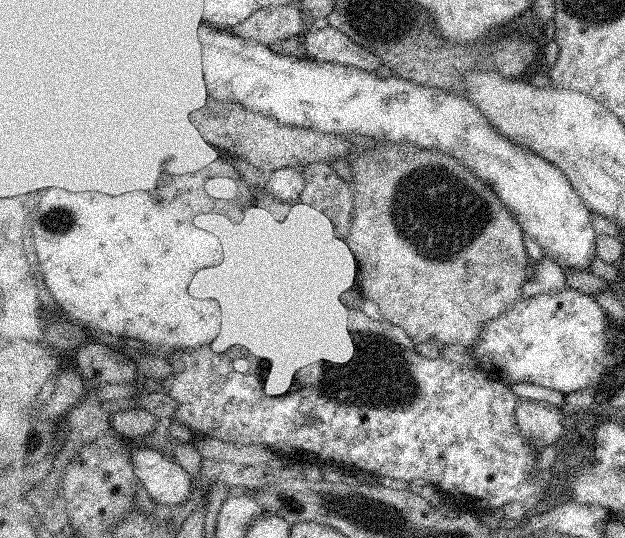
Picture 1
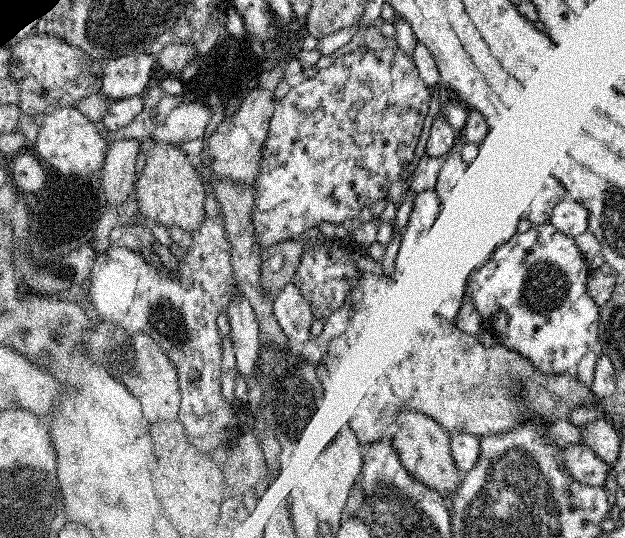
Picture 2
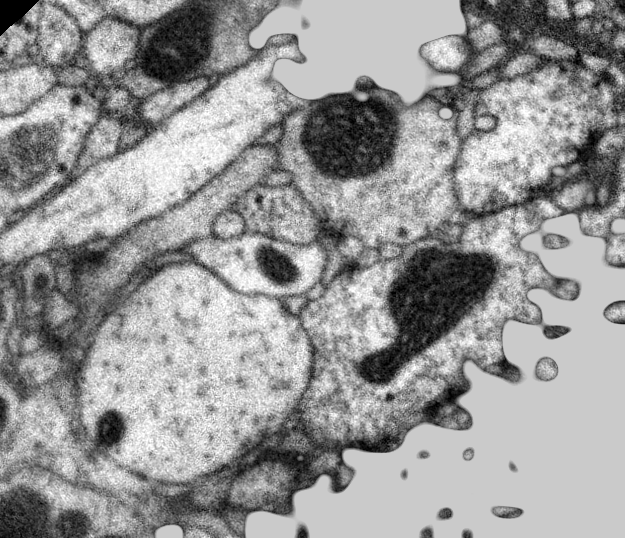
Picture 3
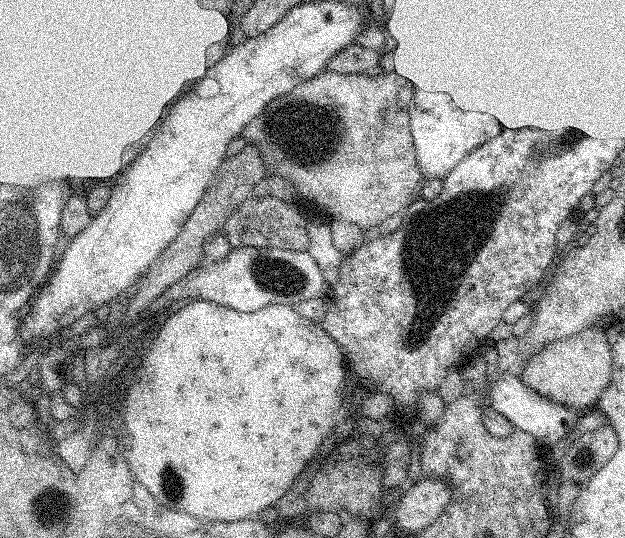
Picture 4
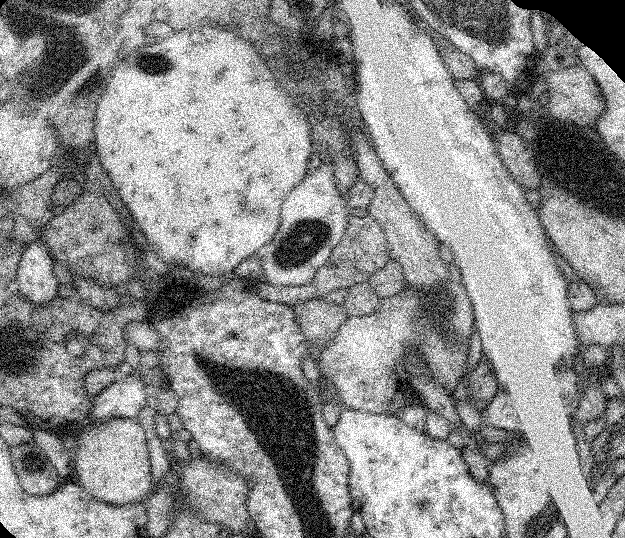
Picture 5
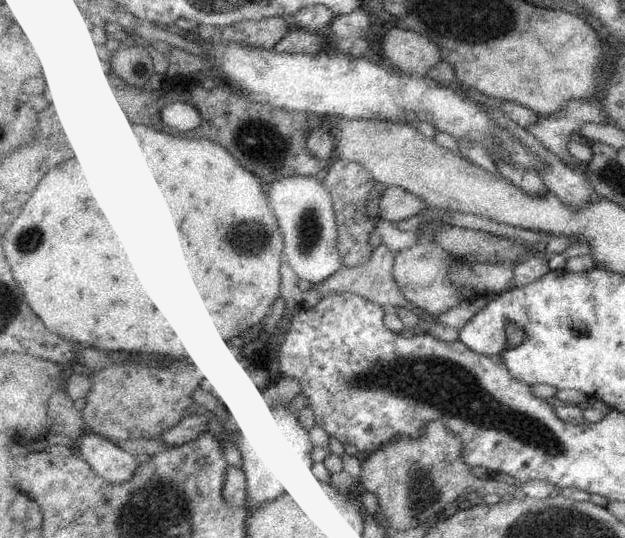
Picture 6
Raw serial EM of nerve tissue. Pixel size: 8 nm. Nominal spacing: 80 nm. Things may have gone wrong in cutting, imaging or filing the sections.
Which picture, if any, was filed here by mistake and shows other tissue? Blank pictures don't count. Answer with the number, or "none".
2

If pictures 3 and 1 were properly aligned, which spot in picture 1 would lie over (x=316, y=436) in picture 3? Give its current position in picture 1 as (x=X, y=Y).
(x=189, y=381)

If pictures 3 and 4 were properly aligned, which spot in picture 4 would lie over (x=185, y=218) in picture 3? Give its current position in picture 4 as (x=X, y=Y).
(x=175, y=260)

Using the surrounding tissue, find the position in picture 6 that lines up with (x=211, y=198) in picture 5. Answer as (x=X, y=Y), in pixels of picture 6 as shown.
(x=212, y=263)

